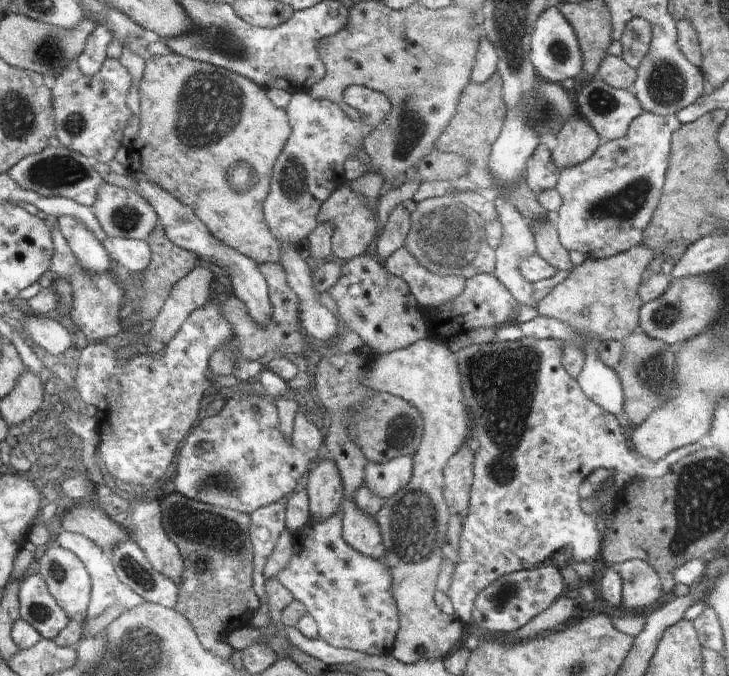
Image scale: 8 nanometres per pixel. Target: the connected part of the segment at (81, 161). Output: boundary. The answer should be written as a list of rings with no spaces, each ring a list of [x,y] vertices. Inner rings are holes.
[[[64,146],[45,148],[34,156],[25,156],[6,173],[23,189],[37,192],[45,197],[64,197],[85,207],[93,204],[97,190],[102,185],[106,185],[100,169],[90,168],[90,160],[86,156]]]

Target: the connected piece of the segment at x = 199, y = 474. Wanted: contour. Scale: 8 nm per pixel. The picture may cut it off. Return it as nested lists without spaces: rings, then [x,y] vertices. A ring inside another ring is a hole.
[[[243,395],[240,399],[226,400],[223,409],[218,414],[205,417],[198,426],[190,430],[184,446],[180,448],[180,453],[174,461],[172,469],[176,470],[174,488],[186,498],[246,514],[267,504],[276,503],[286,494],[292,494],[303,481],[308,464],[316,460],[318,450],[324,440],[320,429],[300,409],[294,416],[290,438],[286,439],[278,425],[275,402],[270,402],[264,396]],[[255,406],[260,409],[261,415],[257,416],[254,412]]]

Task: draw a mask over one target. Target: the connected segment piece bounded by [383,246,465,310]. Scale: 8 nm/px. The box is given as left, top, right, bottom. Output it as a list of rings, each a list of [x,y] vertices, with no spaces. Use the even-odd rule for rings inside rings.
[[[405,247],[396,249],[384,264],[386,270],[397,277],[403,278],[417,300],[418,306],[442,306],[455,299],[465,287],[465,280],[456,275],[444,275],[426,270]]]

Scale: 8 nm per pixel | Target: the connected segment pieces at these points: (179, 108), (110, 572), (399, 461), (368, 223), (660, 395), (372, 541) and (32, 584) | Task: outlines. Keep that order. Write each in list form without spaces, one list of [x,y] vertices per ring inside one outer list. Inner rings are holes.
[[[172,51],[145,58],[144,74],[140,82],[138,82],[138,92],[141,108],[139,130],[137,136],[133,139],[129,139],[127,144],[131,158],[135,158],[136,162],[141,164],[143,175],[148,175],[162,188],[171,192],[176,199],[181,200],[186,206],[189,206],[194,211],[194,214],[206,225],[206,228],[215,239],[222,241],[230,248],[234,248],[234,250],[238,251],[241,255],[249,256],[258,264],[278,263],[283,251],[283,242],[277,239],[268,228],[263,213],[263,203],[271,189],[271,176],[275,160],[278,158],[279,152],[282,152],[292,132],[285,109],[274,105],[274,103],[268,99],[266,91],[263,88],[260,88],[257,84],[244,78],[242,75],[220,67],[215,67],[210,63],[203,63],[202,61],[195,61],[180,56]],[[210,126],[217,126],[220,138],[212,138],[214,134],[212,134],[212,128],[210,128]]]
[[[64,531],[53,539],[53,541],[60,545],[62,548],[68,549],[70,552],[77,553],[81,560],[85,563],[86,570],[88,571],[91,580],[91,593],[89,605],[87,608],[87,618],[93,619],[100,616],[110,605],[116,605],[120,603],[125,610],[131,609],[133,606],[140,604],[143,598],[136,594],[129,586],[126,586],[115,573],[114,565],[110,560],[106,551],[98,548],[97,544],[94,544],[86,536],[78,534],[76,532]]]
[[[402,455],[384,464],[368,461],[362,483],[368,485],[381,499],[386,500],[408,484],[412,473],[413,455]]]
[[[345,180],[332,194],[322,203],[316,222],[333,226],[331,236],[332,253],[343,263],[358,255],[366,253],[370,242],[375,238],[376,216],[375,208],[370,208],[365,201],[364,194],[352,189],[350,180]]]
[[[639,330],[624,340],[621,359],[613,369],[618,373],[623,390],[623,412],[628,420],[632,420],[630,426],[634,428],[657,408],[670,403],[680,392],[676,382],[677,356],[674,348]]]
[[[354,498],[344,500],[343,517],[341,518],[342,538],[355,550],[373,559],[383,559],[387,550],[384,546],[379,524],[375,516],[365,513],[356,503]]]
[[[40,574],[20,581],[19,613],[45,639],[56,639],[69,624],[68,614],[57,603]]]

